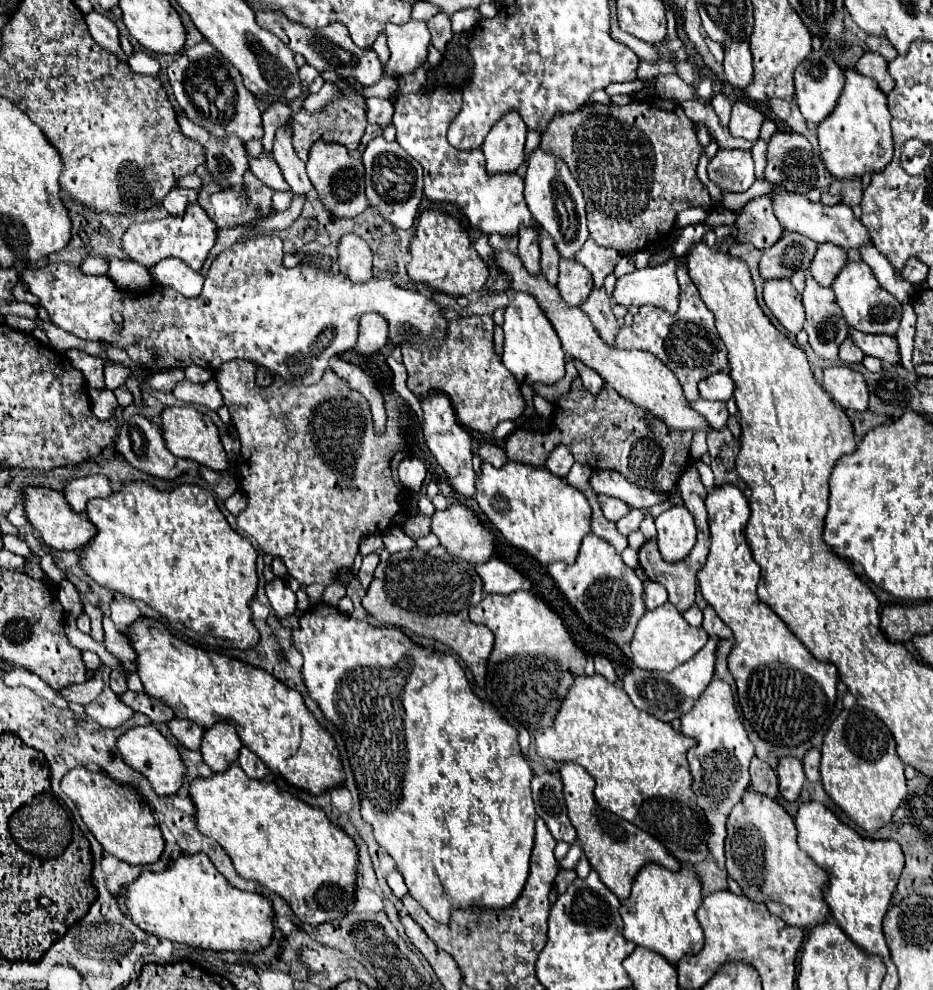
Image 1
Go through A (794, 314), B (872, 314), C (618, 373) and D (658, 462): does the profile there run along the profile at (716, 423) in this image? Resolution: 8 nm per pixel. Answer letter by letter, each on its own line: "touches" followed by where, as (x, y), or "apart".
A: apart
B: apart
C: touches (700, 414)
D: apart

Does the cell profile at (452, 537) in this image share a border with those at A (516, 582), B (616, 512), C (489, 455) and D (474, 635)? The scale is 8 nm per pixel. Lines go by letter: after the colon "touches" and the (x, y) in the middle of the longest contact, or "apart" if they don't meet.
A: touches (484, 561)
B: apart
C: apart
D: touches (456, 555)

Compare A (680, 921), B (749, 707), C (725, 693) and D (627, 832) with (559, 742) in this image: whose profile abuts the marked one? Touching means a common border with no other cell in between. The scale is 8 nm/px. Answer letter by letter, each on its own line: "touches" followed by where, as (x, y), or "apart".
A: touches (687, 864)
B: apart
C: touches (694, 791)
D: touches (616, 813)

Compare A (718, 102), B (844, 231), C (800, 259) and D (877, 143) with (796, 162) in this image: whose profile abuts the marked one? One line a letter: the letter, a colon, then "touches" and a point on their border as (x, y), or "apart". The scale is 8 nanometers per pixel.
A: apart
B: touches (788, 189)
C: apart
D: touches (826, 167)

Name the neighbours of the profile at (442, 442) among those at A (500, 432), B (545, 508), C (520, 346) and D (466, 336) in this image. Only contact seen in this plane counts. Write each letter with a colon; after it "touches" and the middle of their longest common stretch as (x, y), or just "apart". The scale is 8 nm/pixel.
A: apart
B: touches (474, 486)
C: apart
D: touches (451, 407)

